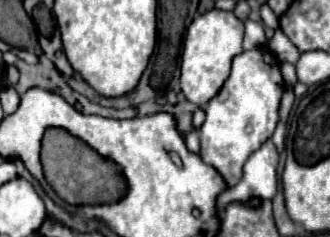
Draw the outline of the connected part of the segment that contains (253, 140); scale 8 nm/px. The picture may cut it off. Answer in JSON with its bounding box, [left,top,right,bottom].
[200,49,284,187]

